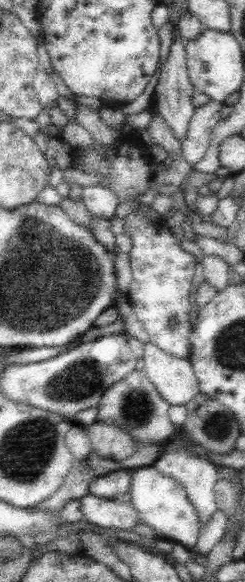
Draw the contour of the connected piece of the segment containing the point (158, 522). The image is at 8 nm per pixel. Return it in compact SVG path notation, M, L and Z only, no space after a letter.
M151 466L131 469L130 473L131 483L128 491L131 496L130 504L140 514L140 521L154 528L161 538L195 549L202 527L200 527L198 512L192 507L192 502L182 484L170 476L159 473Z

